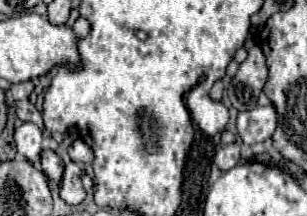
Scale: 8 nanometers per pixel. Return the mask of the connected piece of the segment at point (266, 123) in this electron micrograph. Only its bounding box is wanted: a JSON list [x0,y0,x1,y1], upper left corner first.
[236,104,276,144]

